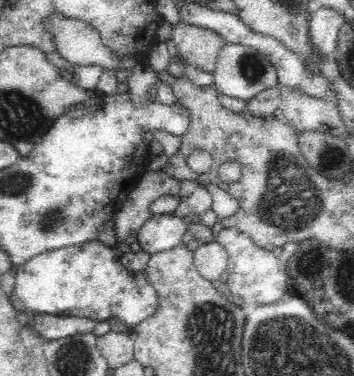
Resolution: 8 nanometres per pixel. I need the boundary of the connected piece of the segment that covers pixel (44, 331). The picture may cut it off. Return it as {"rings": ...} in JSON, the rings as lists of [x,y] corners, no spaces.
{"rings":[[[33,315],[30,327],[46,341],[57,340],[75,334],[92,333],[97,321],[85,317],[59,317],[56,315]]]}

